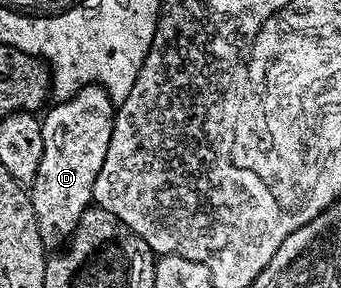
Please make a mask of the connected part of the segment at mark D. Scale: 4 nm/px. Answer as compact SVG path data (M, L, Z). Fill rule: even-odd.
M94 84L81 87L72 98L56 101L54 105L41 118L41 164L35 181L29 186L41 240L47 248L62 247L77 228L87 207L92 205L93 184L97 172L101 172L101 164L105 164L105 152L109 152L117 109L105 88Z

